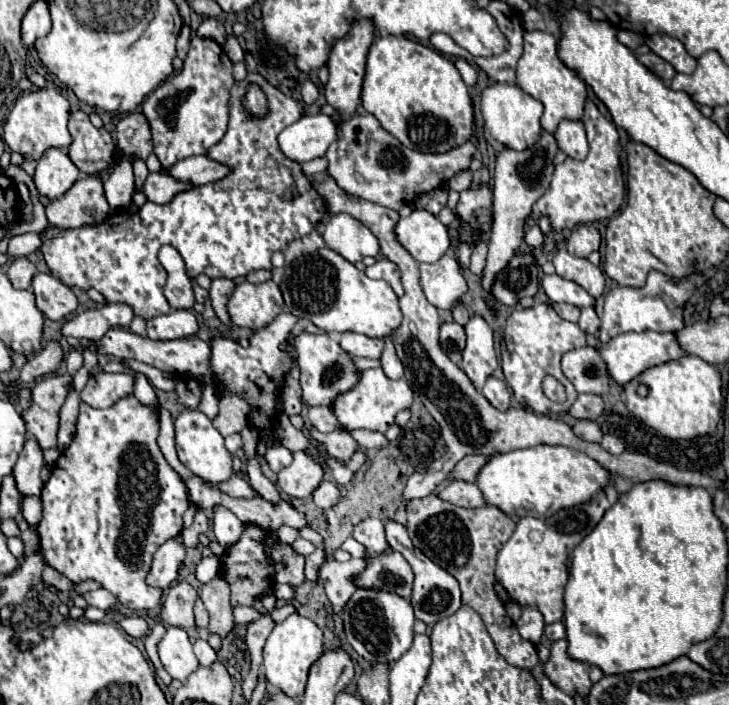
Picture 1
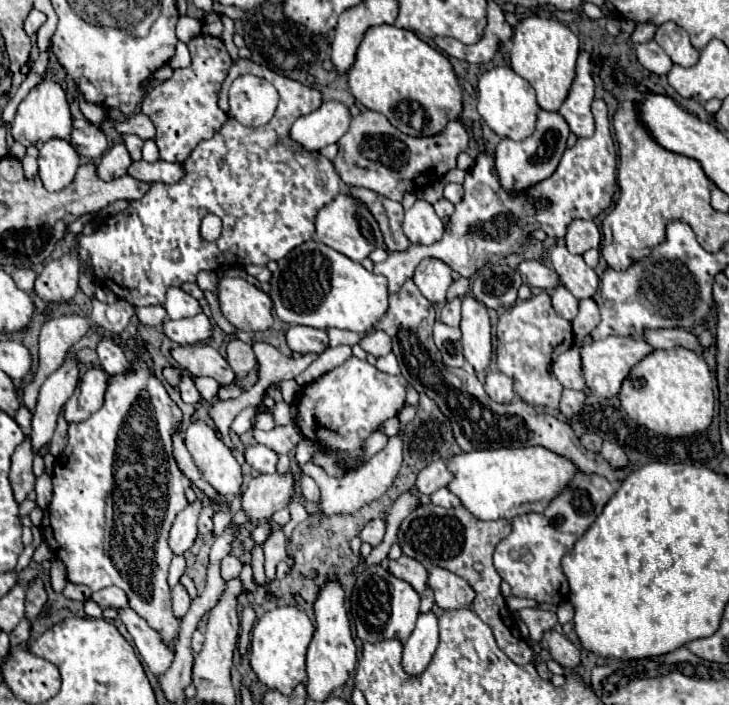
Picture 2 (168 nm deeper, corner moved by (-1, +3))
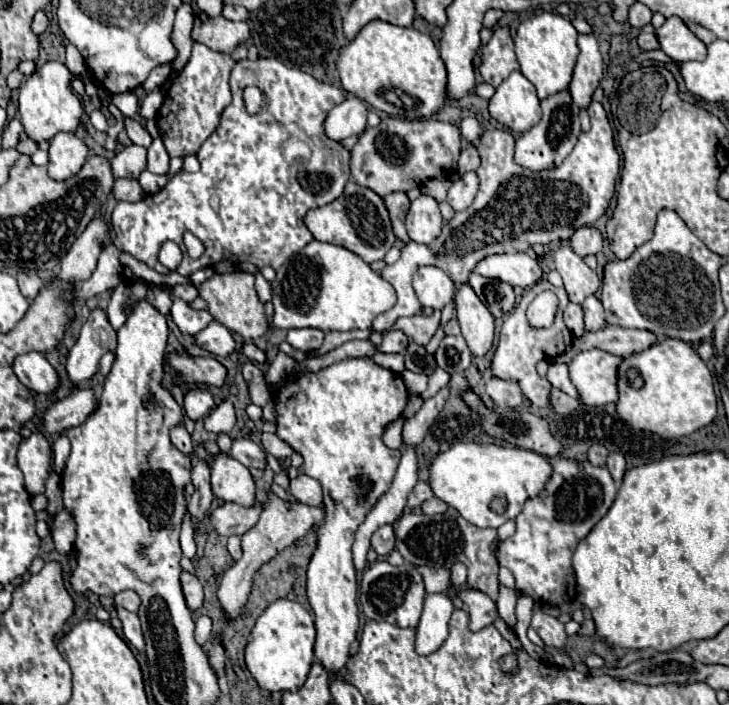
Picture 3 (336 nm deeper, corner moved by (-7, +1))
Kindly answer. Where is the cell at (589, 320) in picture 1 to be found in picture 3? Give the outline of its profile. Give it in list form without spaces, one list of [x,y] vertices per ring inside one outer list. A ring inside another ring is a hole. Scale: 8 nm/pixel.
[[[589,295],[583,303],[581,303],[583,311],[585,311],[585,331],[597,331],[599,327],[605,325],[603,319],[603,305],[599,303],[599,299],[595,295]]]

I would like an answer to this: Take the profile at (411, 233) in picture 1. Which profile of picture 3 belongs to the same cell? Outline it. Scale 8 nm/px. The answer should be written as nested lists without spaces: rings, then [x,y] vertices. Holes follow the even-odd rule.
[[[421,195],[411,201],[407,211],[407,233],[415,243],[431,243],[439,237],[441,231],[441,213],[433,197]]]

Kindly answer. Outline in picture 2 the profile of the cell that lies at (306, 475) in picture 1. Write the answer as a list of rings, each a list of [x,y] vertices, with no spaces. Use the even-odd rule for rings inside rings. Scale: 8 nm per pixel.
[[[291,471],[257,475],[247,483],[243,493],[243,511],[249,515],[251,523],[269,519],[275,511],[281,511],[289,505],[295,495],[297,479]]]

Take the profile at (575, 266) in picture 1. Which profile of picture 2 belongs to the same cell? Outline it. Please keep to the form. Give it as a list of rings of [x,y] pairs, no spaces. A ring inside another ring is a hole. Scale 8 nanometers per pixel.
[[[557,245],[551,251],[553,269],[559,273],[563,285],[577,297],[593,297],[599,287],[597,273],[583,261],[581,255],[571,255],[565,245]]]

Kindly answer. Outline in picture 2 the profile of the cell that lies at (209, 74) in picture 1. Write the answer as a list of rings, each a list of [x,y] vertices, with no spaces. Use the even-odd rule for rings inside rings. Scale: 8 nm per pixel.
[[[197,35],[189,43],[191,65],[185,69],[175,69],[173,77],[167,81],[153,83],[141,103],[143,113],[157,127],[155,143],[159,147],[163,161],[185,163],[189,153],[205,139],[213,137],[221,125],[227,121],[227,113],[223,113],[217,105],[221,85],[229,73],[231,59],[219,37]]]

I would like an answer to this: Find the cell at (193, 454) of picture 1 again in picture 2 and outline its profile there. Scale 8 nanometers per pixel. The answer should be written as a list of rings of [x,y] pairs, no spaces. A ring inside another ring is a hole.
[[[193,421],[183,431],[183,441],[201,475],[221,495],[237,495],[241,491],[241,465],[227,449],[215,427],[205,421]]]

